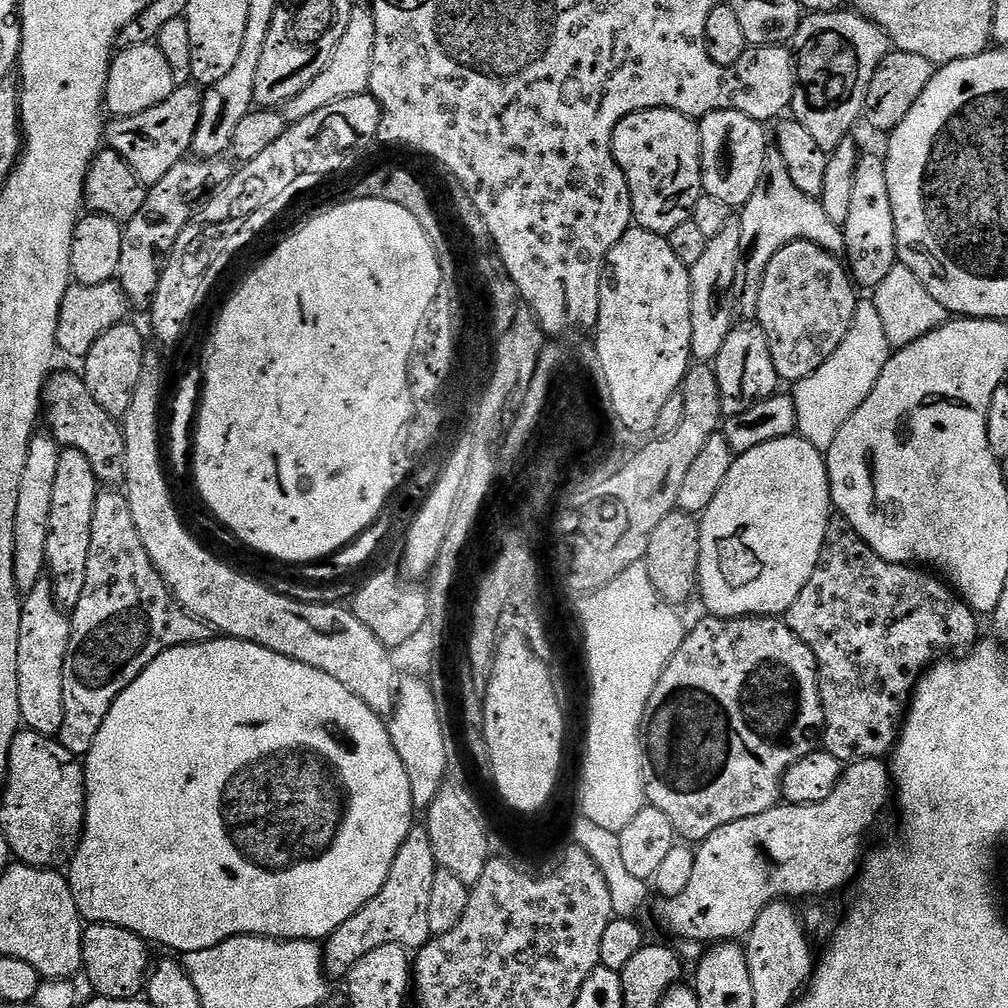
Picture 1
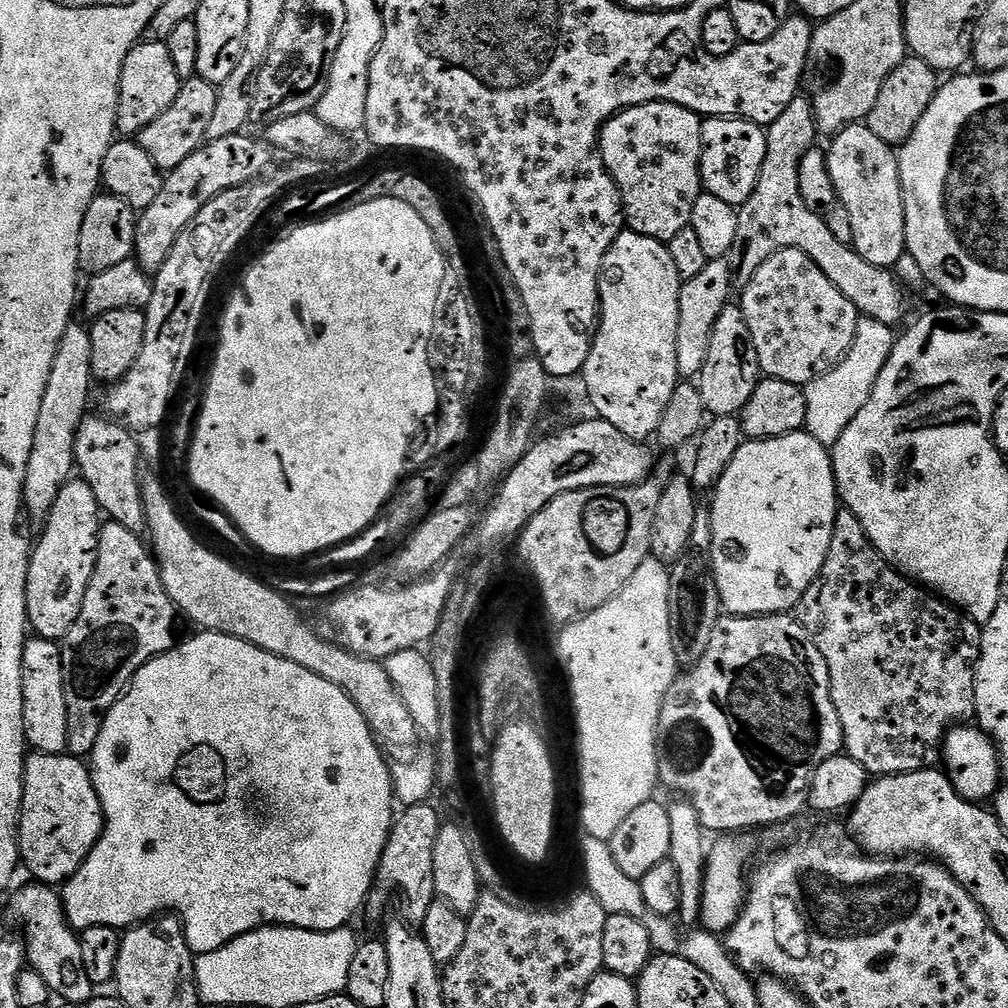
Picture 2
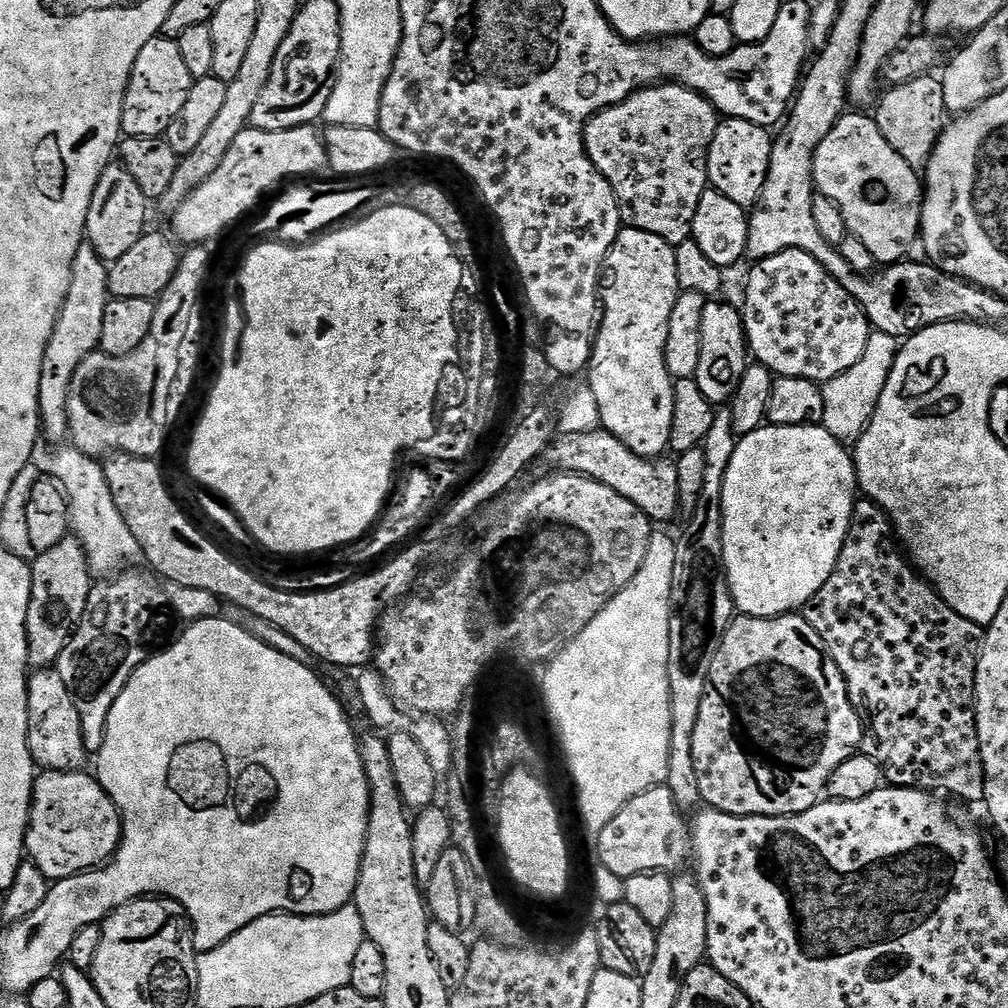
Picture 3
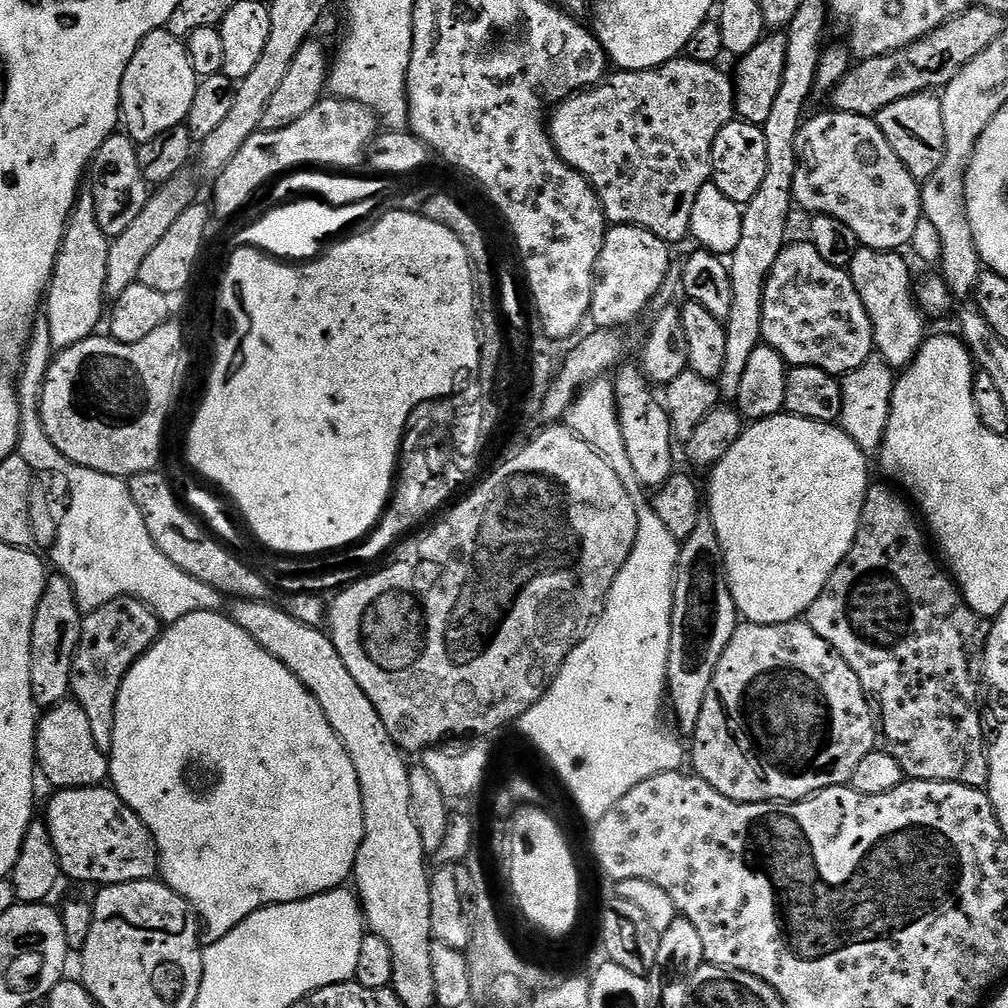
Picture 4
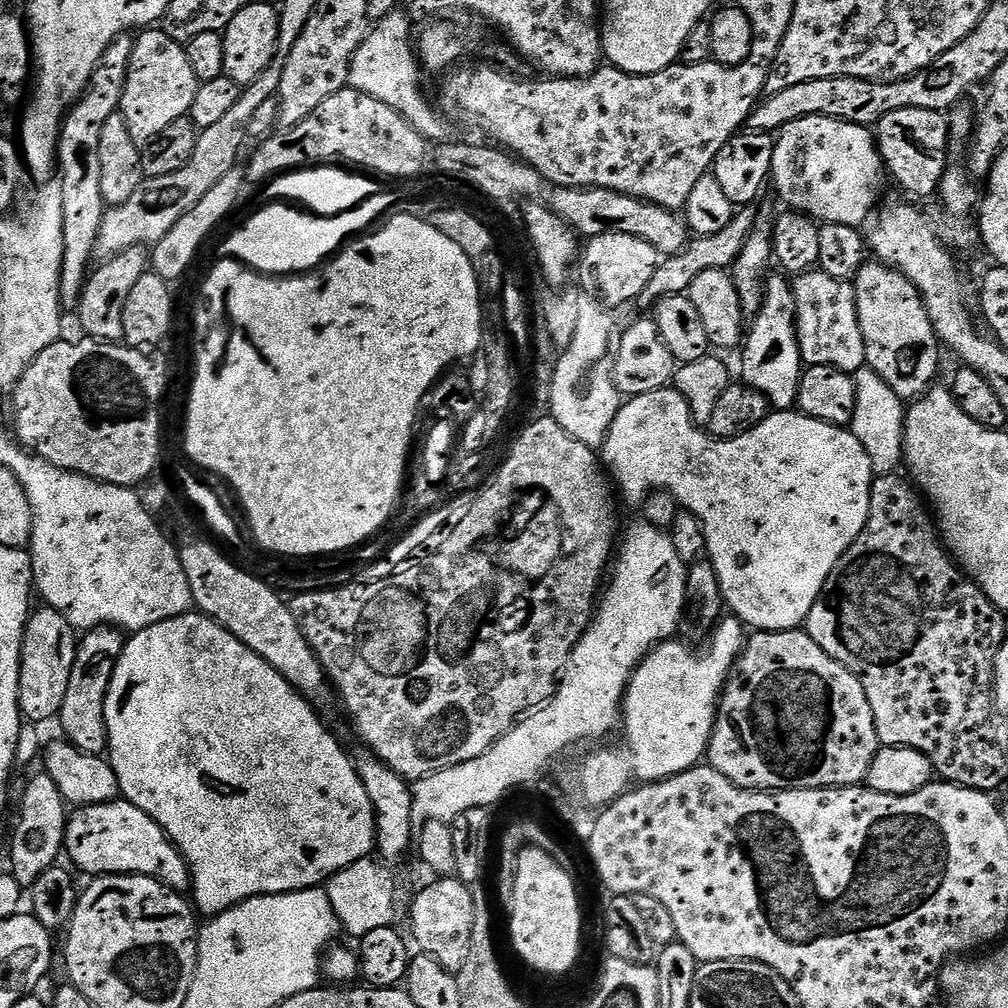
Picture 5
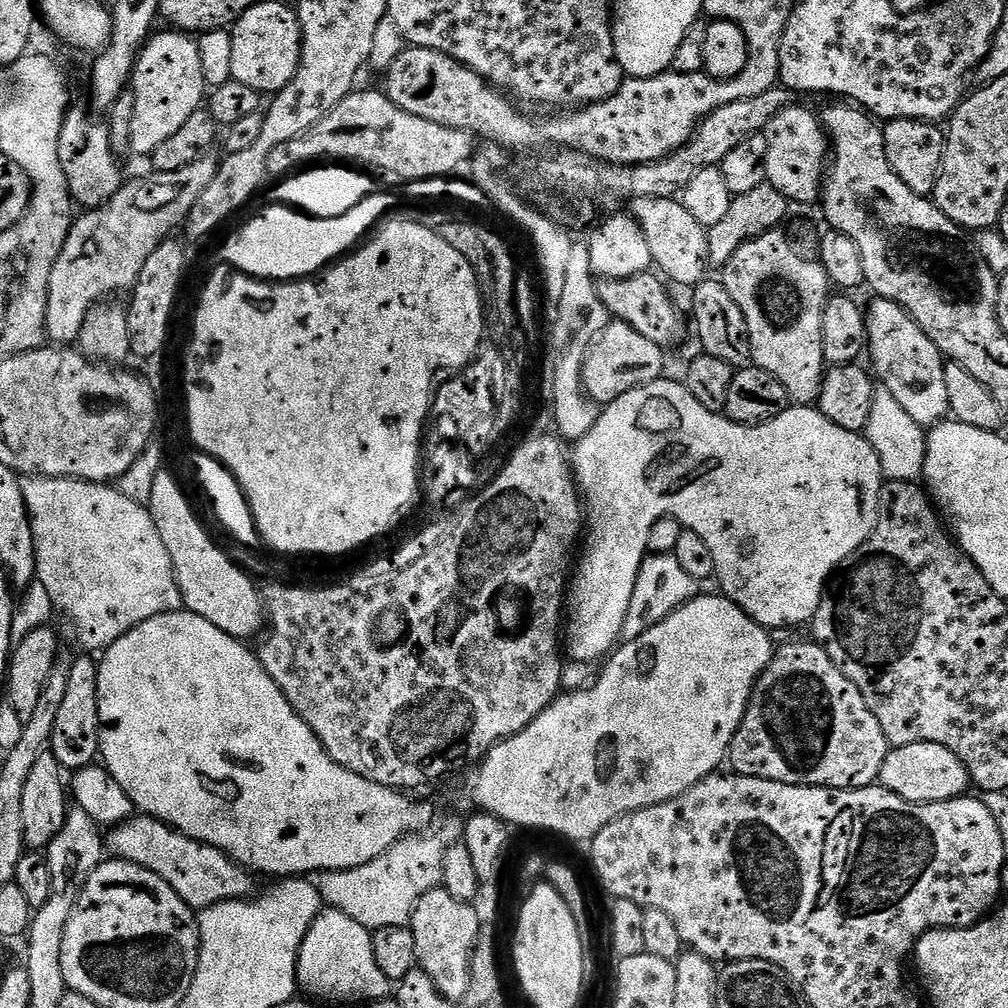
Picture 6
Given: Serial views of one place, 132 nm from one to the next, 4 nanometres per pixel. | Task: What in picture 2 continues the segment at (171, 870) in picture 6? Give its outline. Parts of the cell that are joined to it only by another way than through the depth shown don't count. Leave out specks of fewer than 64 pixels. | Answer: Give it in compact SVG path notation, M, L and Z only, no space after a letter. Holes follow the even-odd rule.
M32 752L24 761L24 793L18 829L20 859L23 867L28 867L28 872L32 875L29 877L49 886L63 885L80 869L82 862L86 862L90 850L94 850L103 832L104 811L94 790L89 765L78 756Z

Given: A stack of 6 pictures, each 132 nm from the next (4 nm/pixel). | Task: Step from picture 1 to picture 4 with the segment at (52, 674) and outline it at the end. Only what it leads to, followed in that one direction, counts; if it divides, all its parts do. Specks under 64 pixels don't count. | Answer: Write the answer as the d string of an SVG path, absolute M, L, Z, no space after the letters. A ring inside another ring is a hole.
M57 704L55 708L47 709L39 717L36 726L36 762L38 772L41 777L44 776L53 785L53 789L62 788L95 788L103 785L109 779L108 774L108 756L96 749L93 736L88 736L88 727L85 725L79 709L65 709L63 704Z

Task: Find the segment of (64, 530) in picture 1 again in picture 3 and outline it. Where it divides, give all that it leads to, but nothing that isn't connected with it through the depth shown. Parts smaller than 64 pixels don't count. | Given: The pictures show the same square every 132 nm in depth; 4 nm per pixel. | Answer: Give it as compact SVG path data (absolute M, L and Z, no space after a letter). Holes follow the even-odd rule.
M67 536L37 555L32 565L31 602L27 612L27 650L31 667L51 667L80 621L91 592L92 574L80 541Z

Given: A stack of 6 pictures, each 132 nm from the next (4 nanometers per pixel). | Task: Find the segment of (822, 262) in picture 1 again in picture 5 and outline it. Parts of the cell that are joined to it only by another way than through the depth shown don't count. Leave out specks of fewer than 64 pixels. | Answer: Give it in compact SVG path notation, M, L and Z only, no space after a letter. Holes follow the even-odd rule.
M811 270L791 281L796 303L796 337L805 365L834 366L855 374L866 364L866 346L862 326L858 326L858 302L855 287L849 281L830 278L830 274Z

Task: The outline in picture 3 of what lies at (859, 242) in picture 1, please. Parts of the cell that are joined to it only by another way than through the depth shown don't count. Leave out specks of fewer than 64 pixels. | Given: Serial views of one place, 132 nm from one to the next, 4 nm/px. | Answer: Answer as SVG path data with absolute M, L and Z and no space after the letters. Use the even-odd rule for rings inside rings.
M849 111L840 117L840 120L822 138L818 150L812 159L812 179L814 188L819 195L824 196L838 210L844 219L844 225L851 236L858 238L866 250L876 259L877 265L887 266L898 264L905 259L904 256L917 243L920 235L920 206L922 203L922 180L917 169L886 138L882 138L882 130L878 130L875 119L871 115L859 116Z

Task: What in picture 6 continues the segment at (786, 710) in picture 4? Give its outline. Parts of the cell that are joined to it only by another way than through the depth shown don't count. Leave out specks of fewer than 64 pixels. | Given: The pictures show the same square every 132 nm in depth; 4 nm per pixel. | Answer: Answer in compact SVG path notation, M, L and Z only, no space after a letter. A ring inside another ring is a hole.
M815 642L784 644L775 649L772 661L756 680L746 714L728 749L727 763L738 776L766 778L770 782L801 784L803 788L870 788L880 779L890 745L878 718L866 706L866 698L842 674L830 654Z

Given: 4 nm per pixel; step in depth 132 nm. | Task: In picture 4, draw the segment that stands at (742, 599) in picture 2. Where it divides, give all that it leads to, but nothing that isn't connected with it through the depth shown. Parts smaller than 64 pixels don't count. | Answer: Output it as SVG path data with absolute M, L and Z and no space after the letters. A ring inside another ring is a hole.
M781 414L765 420L749 423L744 432L730 446L730 450L710 470L712 476L708 480L708 512L714 530L718 534L718 542L724 555L724 573L728 575L730 594L736 603L736 611L749 624L788 624L792 620L800 620L807 613L808 607L822 594L828 579L834 570L846 558L848 551L854 546L856 535L860 529L860 519L864 509L864 499L870 487L868 480L868 460L865 452L851 440L844 429L836 424L823 424L821 420L798 418Z

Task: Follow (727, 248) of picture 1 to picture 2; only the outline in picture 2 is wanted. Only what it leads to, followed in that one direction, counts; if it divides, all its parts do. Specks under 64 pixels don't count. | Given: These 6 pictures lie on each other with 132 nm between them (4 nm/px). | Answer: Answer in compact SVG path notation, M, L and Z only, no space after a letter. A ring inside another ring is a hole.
M727 259L709 260L702 274L681 283L678 302L678 370L681 377L699 377L702 366L706 366L706 350L710 350L714 322L718 322L722 310L729 307L728 295L733 292L732 271Z

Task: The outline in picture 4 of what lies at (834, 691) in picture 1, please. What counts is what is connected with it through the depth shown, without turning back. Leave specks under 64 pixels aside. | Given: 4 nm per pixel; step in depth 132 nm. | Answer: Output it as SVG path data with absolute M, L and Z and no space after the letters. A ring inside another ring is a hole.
M873 483L869 487L864 499L860 529L856 535L854 546L848 551L843 562L834 570L834 574L826 582L822 594L818 594L816 601L808 607L806 622L841 658L848 661L853 668L862 670L870 685L871 695L873 697L880 696L878 716L882 721L883 739L884 736L888 739L886 750L904 767L905 777L914 780L945 780L951 784L968 784L971 788L984 788L988 778L988 749L986 732L984 736L984 728L980 725L980 712L976 709L976 684L972 681L972 659L975 656L977 659L983 653L984 644L988 640L990 624L985 617L978 615L964 601L964 596L956 587L956 581L952 579L946 571L945 565L938 559L937 553L930 547L929 537L914 511L913 505L895 487L884 484Z

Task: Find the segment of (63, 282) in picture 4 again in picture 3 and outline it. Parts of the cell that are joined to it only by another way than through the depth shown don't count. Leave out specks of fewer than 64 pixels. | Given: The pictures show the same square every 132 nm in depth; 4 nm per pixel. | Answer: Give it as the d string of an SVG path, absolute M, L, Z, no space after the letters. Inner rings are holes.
M82 246L74 258L74 266L70 274L70 288L66 290L66 298L60 307L46 354L42 358L42 382L38 386L38 406L40 407L40 429L43 439L49 445L56 446L60 439L68 436L68 411L66 398L74 370L100 347L102 338L102 321L109 302L108 269L105 262L91 246Z

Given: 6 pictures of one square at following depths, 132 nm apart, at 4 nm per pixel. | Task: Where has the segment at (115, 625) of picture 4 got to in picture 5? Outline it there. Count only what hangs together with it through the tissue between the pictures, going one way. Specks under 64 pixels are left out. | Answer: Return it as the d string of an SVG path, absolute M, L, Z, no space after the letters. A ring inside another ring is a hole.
M115 626L93 628L85 631L79 637L74 666L70 670L70 686L66 686L66 697L58 717L58 724L64 727L65 733L63 732L63 735L67 738L68 742L75 745L85 755L103 755L107 751L108 727L105 724L106 694L109 692L110 682L113 680L116 663L119 662L120 655L124 653L125 643L125 633Z

